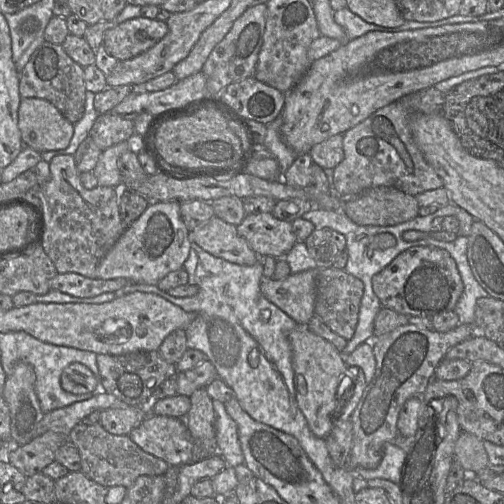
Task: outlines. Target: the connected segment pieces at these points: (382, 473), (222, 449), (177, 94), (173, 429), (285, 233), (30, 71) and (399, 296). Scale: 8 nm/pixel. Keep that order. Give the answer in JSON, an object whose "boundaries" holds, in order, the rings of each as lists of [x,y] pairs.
{"boundaries":[[[[394,443],[386,444],[383,458],[377,468],[355,468],[353,474],[355,477],[360,477],[364,480],[379,478],[399,484],[406,454],[404,450]]],[[[212,400],[215,411],[215,430],[218,454],[225,460],[227,466],[236,467],[244,464],[245,458],[238,438],[236,422],[226,412],[225,404]]],[[[202,71],[156,92],[132,92],[110,112],[133,121],[141,113],[157,117],[163,113],[185,106],[206,95],[206,76]]],[[[147,415],[129,437],[143,451],[170,466],[181,467],[194,461],[195,443],[185,419]]],[[[272,213],[246,215],[236,229],[238,235],[247,242],[249,247],[259,257],[272,256],[276,259],[284,258],[298,242],[292,224],[277,219]]],[[[45,40],[35,50],[20,72],[19,92],[22,98],[48,100],[73,124],[84,115],[86,88],[83,67],[76,63],[60,44]]],[[[413,246],[403,251],[373,276],[372,286],[382,307],[411,317],[429,319],[454,311],[464,290],[454,259],[446,250],[434,246]]]]}

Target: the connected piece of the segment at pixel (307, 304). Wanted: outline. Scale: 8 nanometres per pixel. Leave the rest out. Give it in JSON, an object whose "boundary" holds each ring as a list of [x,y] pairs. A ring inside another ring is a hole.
{"boundary":[[[318,268],[290,274],[282,280],[263,280],[262,295],[280,308],[298,325],[307,325],[315,315]]]}

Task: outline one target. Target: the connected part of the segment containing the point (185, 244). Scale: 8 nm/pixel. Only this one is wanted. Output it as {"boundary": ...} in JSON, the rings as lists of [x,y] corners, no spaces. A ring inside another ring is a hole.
{"boundary":[[[150,202],[141,216],[126,228],[101,259],[96,278],[125,278],[136,284],[157,285],[172,271],[183,268],[190,253],[189,231],[180,215],[180,202]]]}

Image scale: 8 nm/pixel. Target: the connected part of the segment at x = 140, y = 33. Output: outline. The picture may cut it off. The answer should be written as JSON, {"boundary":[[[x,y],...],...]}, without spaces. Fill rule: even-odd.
{"boundary":[[[137,17],[105,31],[102,46],[118,61],[131,59],[153,47],[168,32],[166,22]]]}

